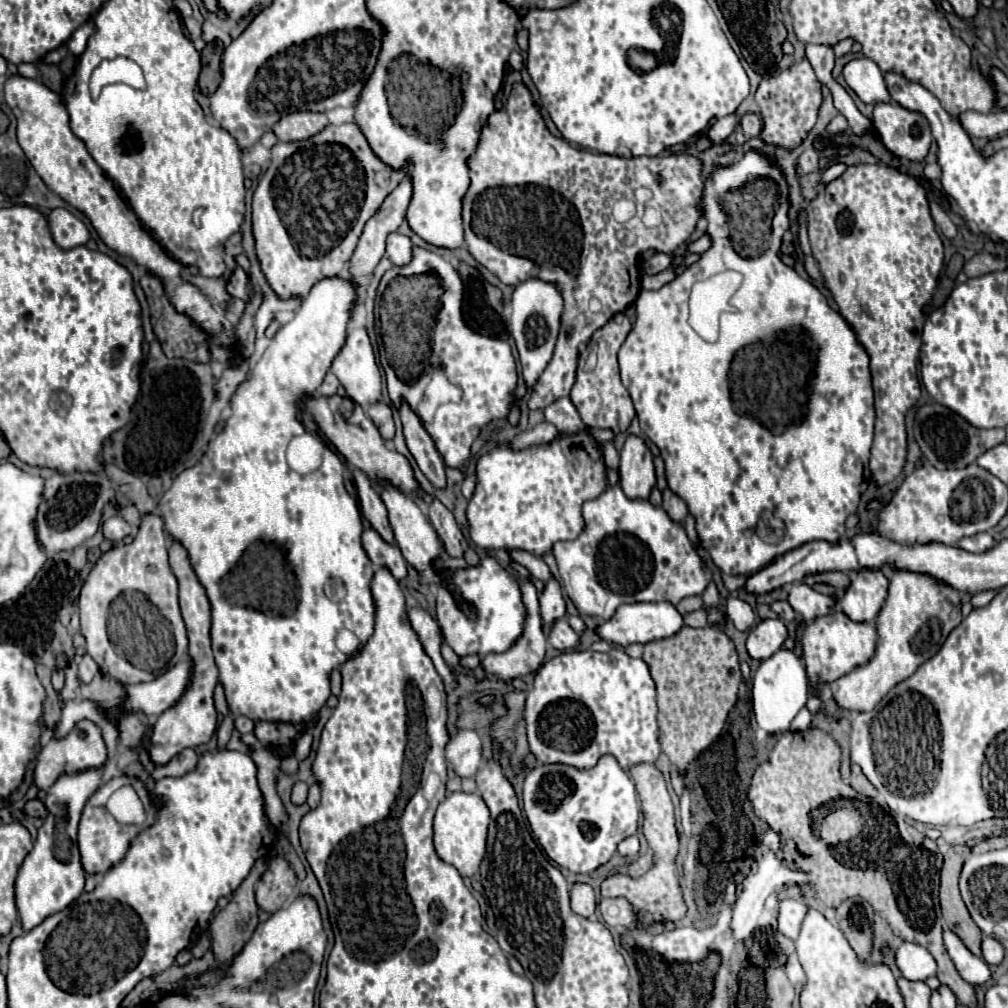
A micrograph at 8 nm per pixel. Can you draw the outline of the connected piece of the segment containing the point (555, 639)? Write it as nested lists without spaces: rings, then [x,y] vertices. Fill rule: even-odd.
[[[558,619],[554,627],[548,633],[548,641],[558,649],[558,651],[568,651],[580,645],[580,635],[568,625],[566,619]]]

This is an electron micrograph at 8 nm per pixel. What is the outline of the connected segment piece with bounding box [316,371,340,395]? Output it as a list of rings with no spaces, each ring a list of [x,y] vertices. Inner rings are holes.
[[[328,371],[326,377],[324,377],[324,383],[318,387],[316,393],[320,393],[320,395],[334,395],[336,389],[338,389],[338,385],[340,385],[340,381],[336,379],[336,375],[332,371]]]

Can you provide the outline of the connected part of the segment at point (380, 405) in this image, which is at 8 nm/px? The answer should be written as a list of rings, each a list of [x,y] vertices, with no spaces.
[[[378,401],[378,403],[372,403],[368,409],[366,409],[368,417],[374,421],[374,425],[378,427],[380,435],[384,439],[392,439],[394,437],[394,421],[392,421],[392,411],[390,407],[384,403],[384,401]]]

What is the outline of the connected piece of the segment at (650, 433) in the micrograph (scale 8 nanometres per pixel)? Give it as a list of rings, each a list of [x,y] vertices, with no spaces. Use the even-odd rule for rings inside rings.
[[[752,151],[746,153],[734,167],[716,169],[712,179],[706,179],[704,187],[702,209],[704,217],[708,219],[708,235],[712,237],[712,247],[700,255],[698,263],[690,265],[672,283],[664,285],[658,291],[642,291],[638,295],[636,323],[618,353],[618,361],[622,383],[630,391],[636,413],[640,413],[640,427],[644,435],[658,445],[660,455],[666,463],[668,487],[676,495],[682,495],[682,499],[686,499],[688,511],[696,517],[698,537],[704,549],[710,553],[714,565],[728,575],[752,575],[768,567],[776,557],[808,541],[838,541],[842,537],[846,529],[846,517],[858,509],[860,497],[872,481],[868,463],[874,437],[874,395],[870,385],[868,355],[862,351],[862,345],[858,345],[850,325],[834,309],[828,307],[826,299],[810,281],[802,279],[792,267],[786,267],[778,257],[782,235],[788,229],[786,213],[789,210],[788,187],[780,168],[770,158]],[[760,179],[762,183],[758,183],[754,191],[746,191],[746,195],[738,197],[742,201],[760,201],[764,209],[762,213],[770,211],[770,217],[774,217],[768,247],[762,253],[748,249],[740,251],[738,247],[732,247],[734,225],[722,201],[724,195],[742,191],[744,187],[754,185]],[[728,269],[742,275],[740,289],[736,291],[732,301],[736,304],[736,314],[721,314],[718,341],[708,343],[688,325],[690,291],[694,283]],[[792,325],[800,325],[808,331],[808,339],[816,345],[818,351],[818,363],[814,379],[810,381],[806,419],[800,425],[786,427],[780,435],[772,435],[760,423],[742,419],[734,413],[726,375],[730,361],[740,347],[766,337],[776,337],[778,333],[782,333],[782,329]]]

